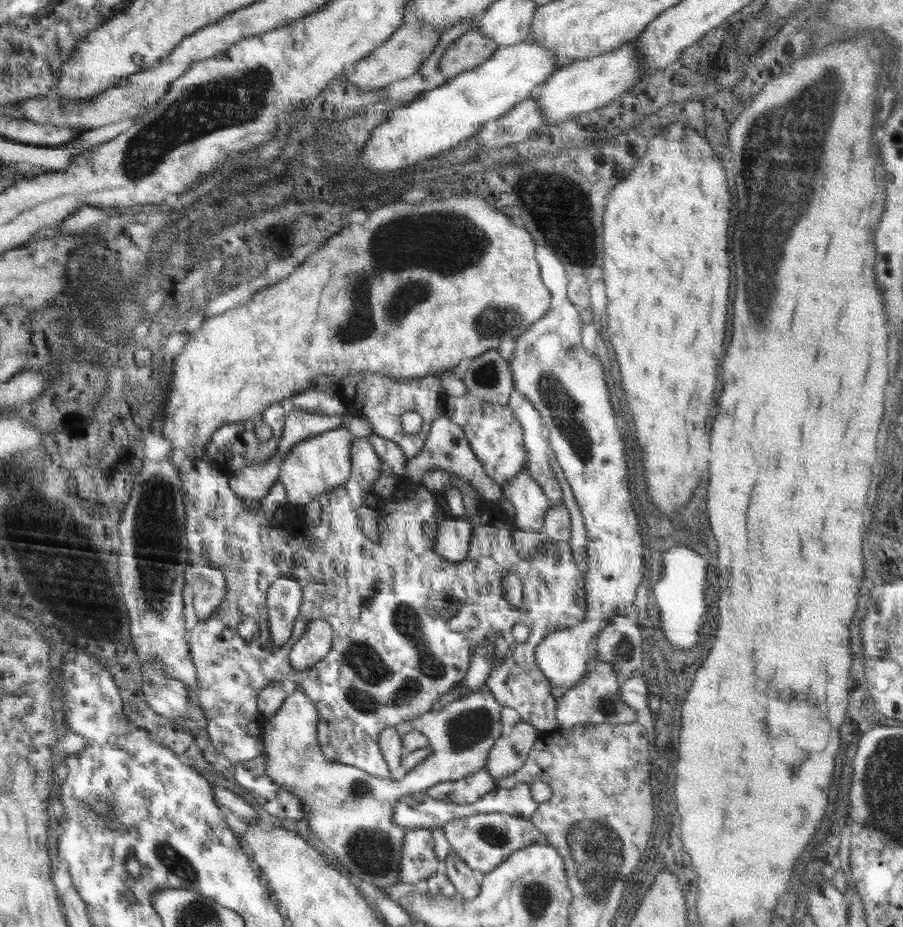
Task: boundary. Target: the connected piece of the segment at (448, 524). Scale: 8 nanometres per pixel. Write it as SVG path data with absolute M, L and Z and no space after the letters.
M440 498L436 500L436 504L435 520L438 522L439 534L435 540L435 553L450 562L462 561L469 549L472 526L465 518L446 519L446 500Z

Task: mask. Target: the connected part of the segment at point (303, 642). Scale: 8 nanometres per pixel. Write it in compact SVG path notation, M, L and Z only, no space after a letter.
M324 619L313 620L302 638L289 651L291 670L306 671L320 662L332 648L333 629Z

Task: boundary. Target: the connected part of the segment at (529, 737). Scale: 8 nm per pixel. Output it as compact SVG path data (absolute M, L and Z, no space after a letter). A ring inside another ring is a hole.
M521 721L490 749L485 769L494 781L514 774L526 762L540 731Z

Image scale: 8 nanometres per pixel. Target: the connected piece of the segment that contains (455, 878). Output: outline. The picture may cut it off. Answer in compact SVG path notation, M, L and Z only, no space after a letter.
M451 852L441 864L441 868L448 875L463 899L474 899L480 892L480 875L473 871L457 854Z

